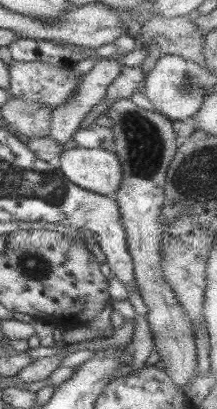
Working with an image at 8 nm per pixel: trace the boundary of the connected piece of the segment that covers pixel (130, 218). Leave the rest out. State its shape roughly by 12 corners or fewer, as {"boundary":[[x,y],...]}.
{"boundary":[[121,98],[115,201],[164,371],[196,377],[195,332],[161,271],[158,221],[181,140],[173,121]]}

